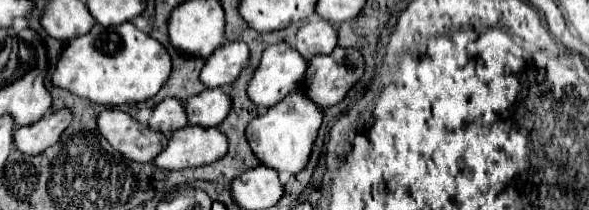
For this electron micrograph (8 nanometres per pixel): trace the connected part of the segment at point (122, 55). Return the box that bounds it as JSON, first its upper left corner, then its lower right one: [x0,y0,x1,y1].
[51,23,173,105]

